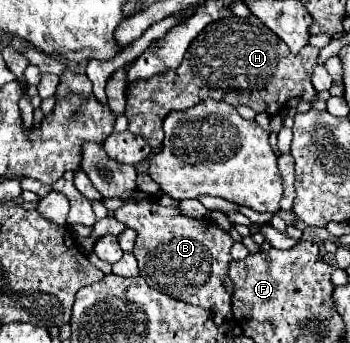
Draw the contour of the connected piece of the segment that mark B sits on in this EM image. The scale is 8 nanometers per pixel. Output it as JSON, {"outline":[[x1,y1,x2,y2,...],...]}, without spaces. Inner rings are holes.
{"outline":[[134,195,124,197,124,205,116,209,116,219,138,233,134,257,138,261,140,275,152,289,214,313,232,313,230,293,226,293,222,285,222,277,228,275,228,263,232,261,230,247,234,241,228,231,220,229,210,219,190,219,176,207,160,207,148,197,134,201]]}

